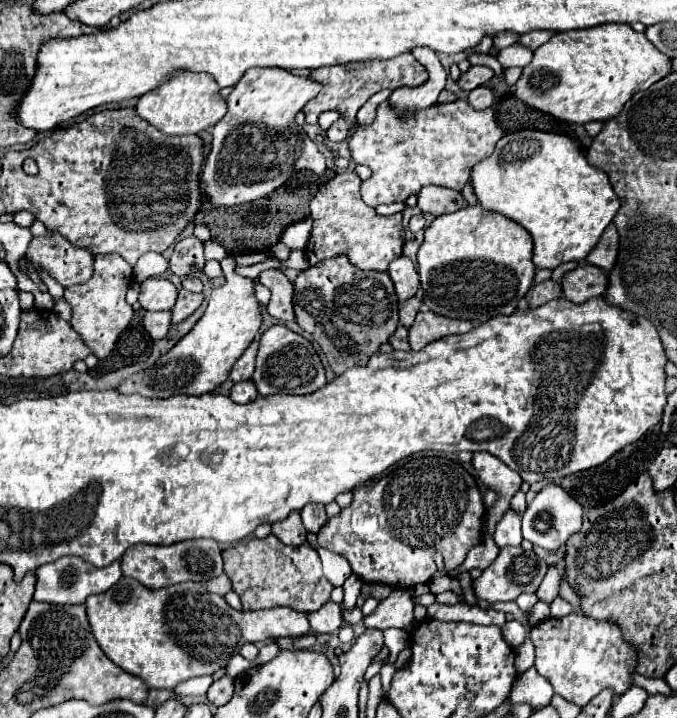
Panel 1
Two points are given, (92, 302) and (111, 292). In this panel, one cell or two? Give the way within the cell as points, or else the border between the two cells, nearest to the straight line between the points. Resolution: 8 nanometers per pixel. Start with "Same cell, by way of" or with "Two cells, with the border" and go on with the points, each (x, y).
Same cell, by way of (101, 295)

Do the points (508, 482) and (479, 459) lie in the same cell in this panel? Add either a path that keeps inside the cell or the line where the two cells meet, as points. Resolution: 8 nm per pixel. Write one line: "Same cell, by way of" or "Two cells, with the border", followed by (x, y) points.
Same cell, by way of (494, 481), (489, 467)

